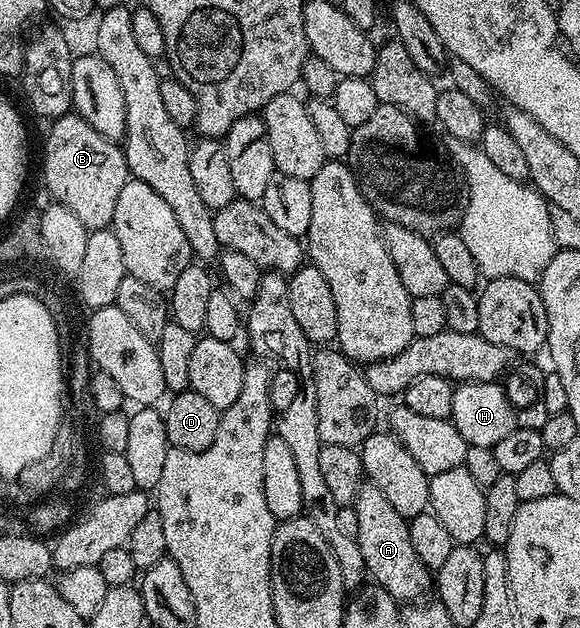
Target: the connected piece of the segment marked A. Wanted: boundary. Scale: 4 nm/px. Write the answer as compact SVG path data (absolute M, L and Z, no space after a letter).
M363 484L358 490L358 498L354 501L354 511L358 521L358 547L364 552L364 564L367 575L377 585L383 586L399 604L409 604L421 599L426 589L431 589L432 572L416 556L412 549L412 540L408 537L409 521L384 500L380 488Z

